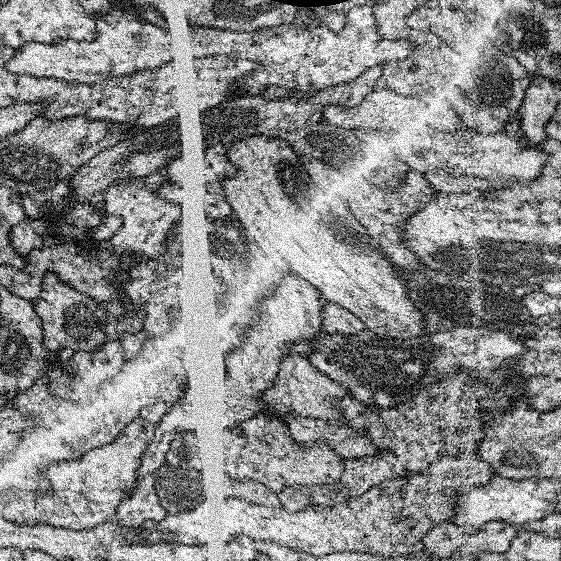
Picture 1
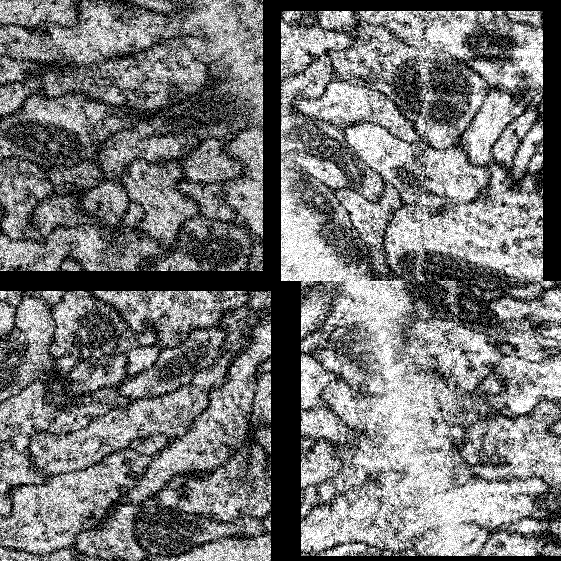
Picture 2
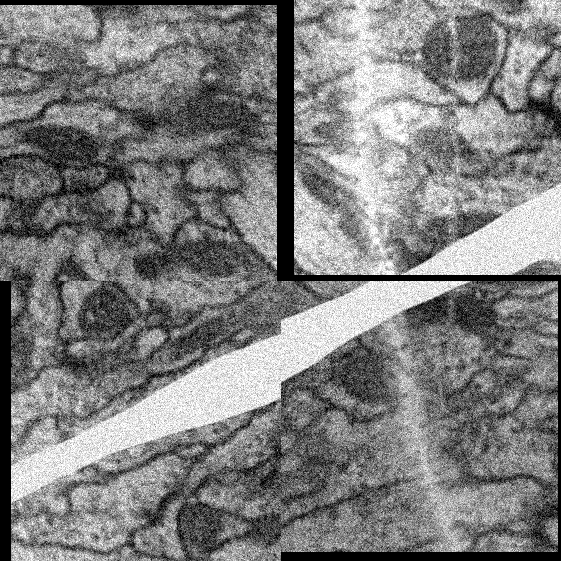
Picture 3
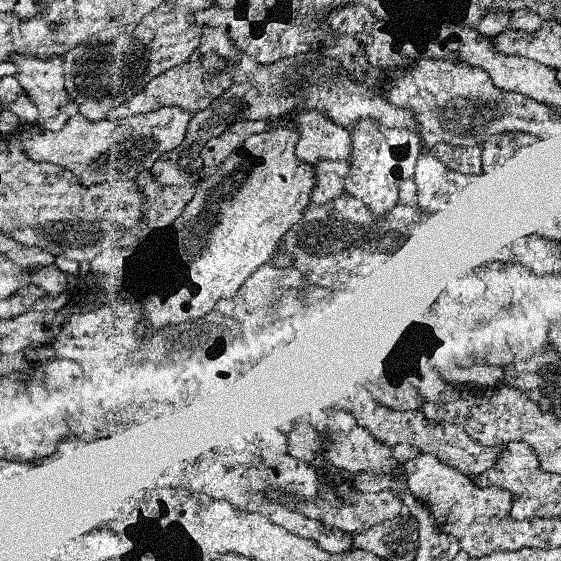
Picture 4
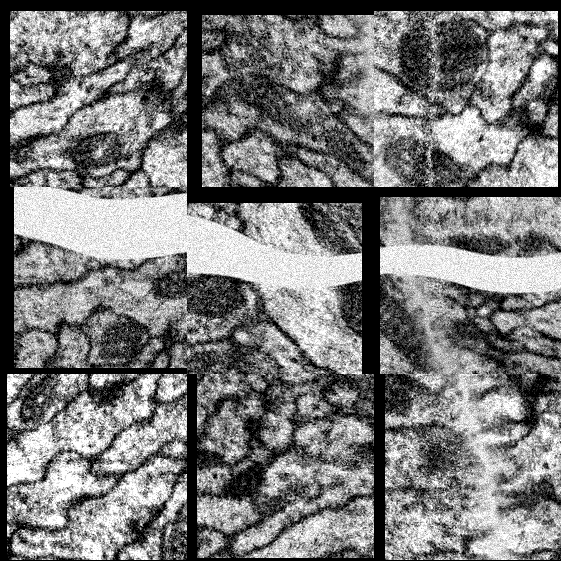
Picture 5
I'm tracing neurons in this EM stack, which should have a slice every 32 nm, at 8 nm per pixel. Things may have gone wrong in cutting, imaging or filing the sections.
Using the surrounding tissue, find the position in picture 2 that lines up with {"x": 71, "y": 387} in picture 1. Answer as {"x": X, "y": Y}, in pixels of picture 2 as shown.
{"x": 60, "y": 396}

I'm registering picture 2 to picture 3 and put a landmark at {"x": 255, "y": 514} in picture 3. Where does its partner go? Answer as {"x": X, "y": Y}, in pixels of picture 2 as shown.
{"x": 233, "y": 518}

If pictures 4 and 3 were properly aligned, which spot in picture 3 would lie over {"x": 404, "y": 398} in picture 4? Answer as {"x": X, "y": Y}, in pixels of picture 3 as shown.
{"x": 170, "y": 360}

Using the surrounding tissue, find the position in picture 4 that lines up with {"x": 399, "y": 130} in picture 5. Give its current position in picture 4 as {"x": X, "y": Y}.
{"x": 147, "y": 125}

